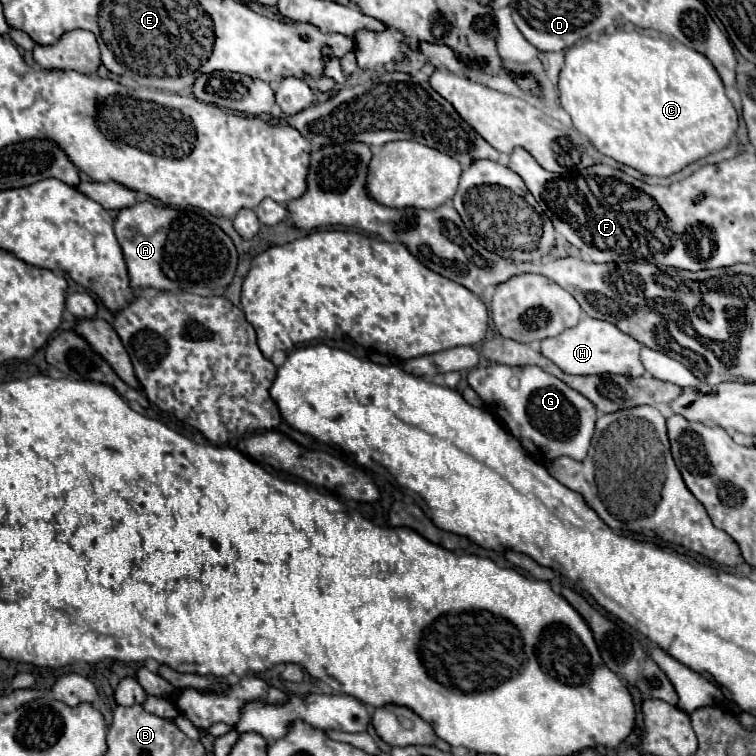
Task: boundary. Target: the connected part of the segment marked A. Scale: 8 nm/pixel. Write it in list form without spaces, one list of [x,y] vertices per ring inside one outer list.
[[[141,201],[133,207],[121,209],[115,219],[115,235],[123,249],[131,287],[155,287],[159,291],[173,291],[179,293],[191,285],[205,285],[209,289],[227,287],[237,269],[237,249],[231,237],[215,223],[203,219],[203,215],[195,209],[173,209],[155,205],[153,201]]]

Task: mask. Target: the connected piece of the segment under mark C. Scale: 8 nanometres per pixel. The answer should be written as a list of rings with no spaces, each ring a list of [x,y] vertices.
[[[615,31],[597,41],[585,41],[565,51],[565,65],[559,71],[559,101],[573,119],[575,129],[607,157],[629,165],[645,175],[667,177],[685,165],[721,151],[737,129],[737,113],[711,61],[677,39],[653,39],[637,31]]]

